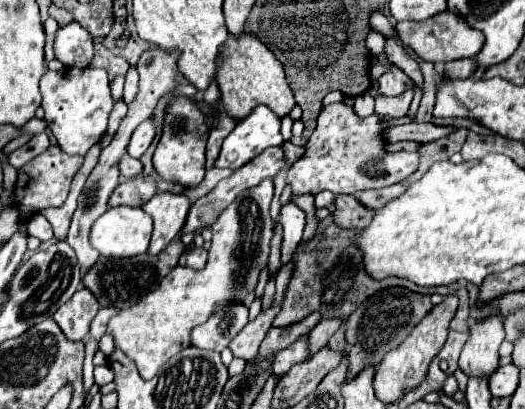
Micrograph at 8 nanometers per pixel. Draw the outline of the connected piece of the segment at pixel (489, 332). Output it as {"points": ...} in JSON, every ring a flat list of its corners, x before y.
{"points":[[499,314,471,326,471,336,461,352,459,368,469,378,487,378,499,368,499,346,505,340]]}

